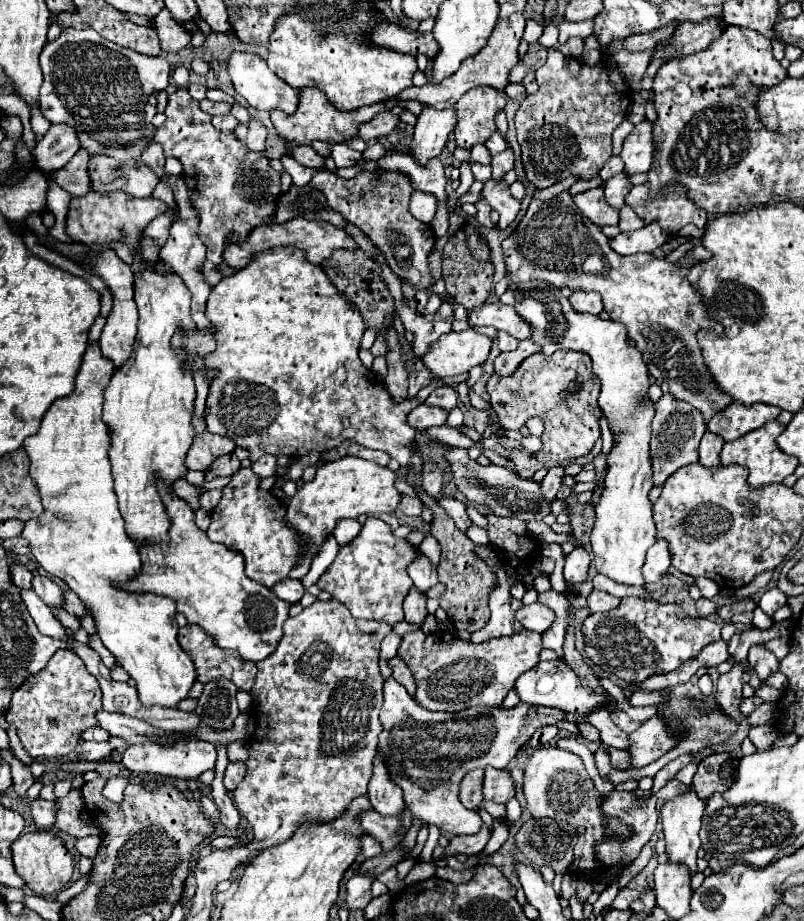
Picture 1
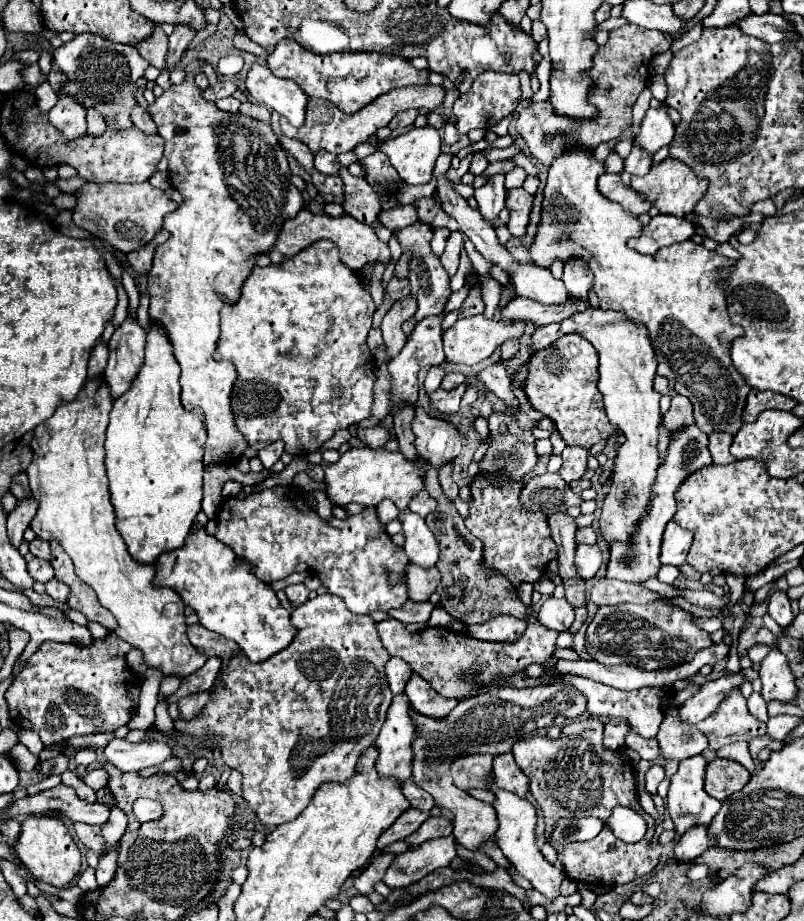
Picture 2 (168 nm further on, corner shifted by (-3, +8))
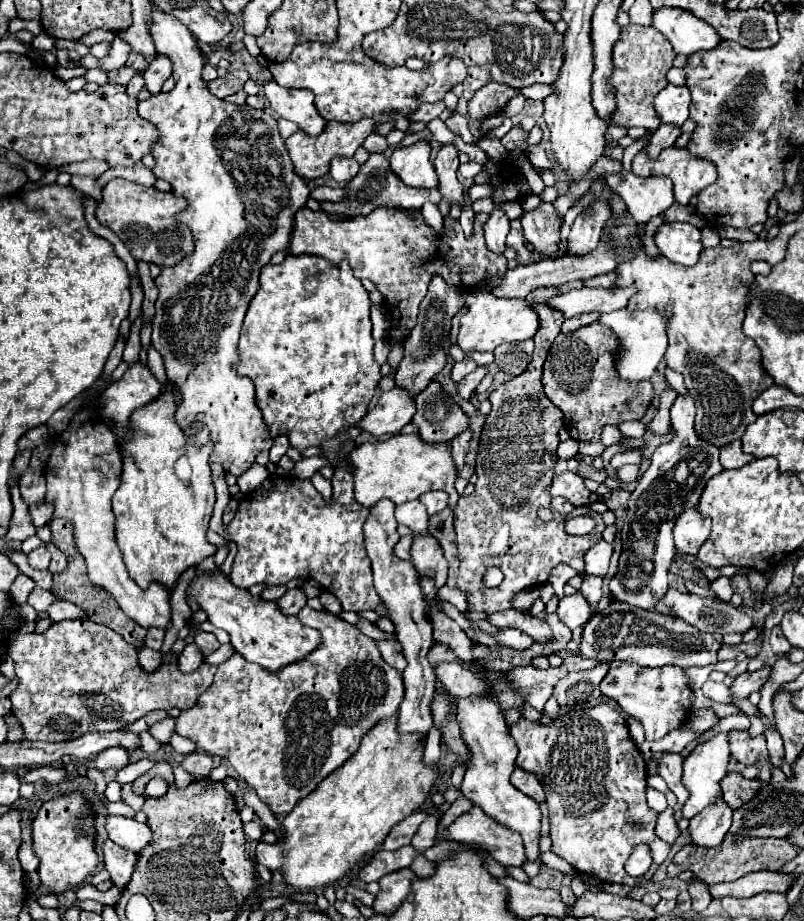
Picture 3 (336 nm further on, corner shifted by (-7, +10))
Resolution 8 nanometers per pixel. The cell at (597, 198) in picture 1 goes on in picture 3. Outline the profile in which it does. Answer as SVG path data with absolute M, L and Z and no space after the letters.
M622 170L618 174L606 176L606 182L626 202L628 214L634 222L648 222L654 216L662 216L664 210L668 210L674 204L672 182L668 182L668 178L640 178L628 170Z

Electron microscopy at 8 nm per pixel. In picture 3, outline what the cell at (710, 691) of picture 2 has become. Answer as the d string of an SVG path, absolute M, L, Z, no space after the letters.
M764 664L764 666L762 666L760 670L756 670L756 672L746 672L746 674L738 676L736 682L734 682L734 686L732 686L734 696L736 696L736 698L748 698L750 692L760 690L760 688L768 682L770 672L772 672L772 666L770 666L770 664Z

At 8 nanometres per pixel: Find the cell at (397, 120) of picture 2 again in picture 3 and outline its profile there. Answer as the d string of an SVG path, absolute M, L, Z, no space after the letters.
M440 100L440 102L434 102L434 104L422 104L416 112L412 112L410 114L410 120L412 122L430 122L430 120L434 120L434 118L438 118L440 116L440 112L446 108L446 104L444 104L444 100Z

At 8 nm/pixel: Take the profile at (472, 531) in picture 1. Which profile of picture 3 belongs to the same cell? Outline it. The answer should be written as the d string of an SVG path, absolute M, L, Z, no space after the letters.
M396 434L390 436L384 442L366 442L360 444L356 450L352 450L350 454L350 464L354 466L354 470L350 470L354 474L354 496L360 504L364 506L374 506L378 500L382 498L390 498L394 504L402 504L402 502L410 502L416 500L420 494L430 492L430 490L442 490L449 496L448 505L454 509L457 505L460 495L456 492L455 482L458 478L456 474L456 466L452 462L452 454L450 454L450 444L446 442L438 442L438 444L426 444L418 434Z

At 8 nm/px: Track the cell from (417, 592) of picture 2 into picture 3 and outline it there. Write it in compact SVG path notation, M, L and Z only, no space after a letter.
M414 534L412 562L420 576L432 576L436 580L436 588L442 588L446 584L448 562L432 534Z

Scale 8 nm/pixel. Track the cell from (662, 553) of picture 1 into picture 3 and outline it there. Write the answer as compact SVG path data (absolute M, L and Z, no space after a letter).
M696 508L686 510L680 514L674 526L674 542L680 552L686 554L698 554L700 546L708 540L712 520L704 518Z

